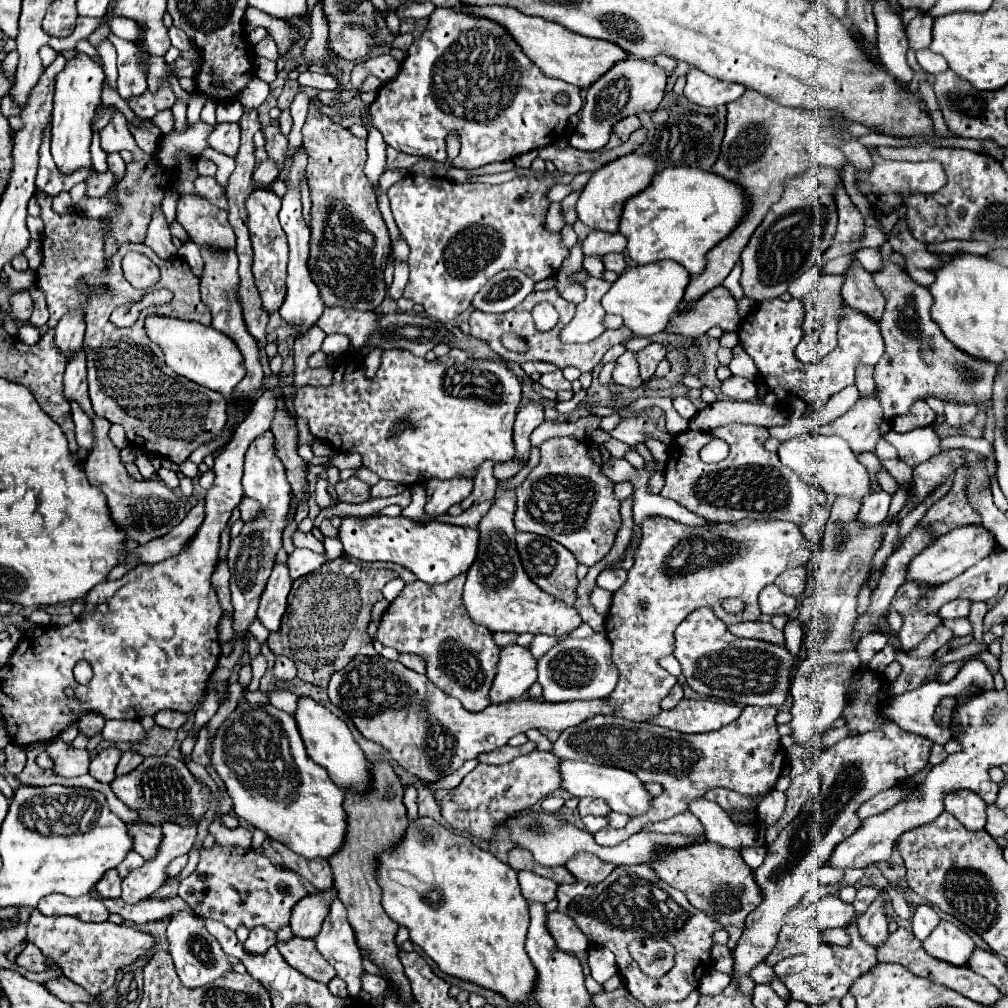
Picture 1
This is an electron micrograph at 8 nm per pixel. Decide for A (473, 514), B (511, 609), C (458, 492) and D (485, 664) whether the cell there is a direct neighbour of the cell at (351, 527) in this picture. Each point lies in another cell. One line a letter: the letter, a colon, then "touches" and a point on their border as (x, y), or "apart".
A: touches (461, 525)
B: touches (477, 550)
C: touches (426, 522)
D: touches (440, 583)

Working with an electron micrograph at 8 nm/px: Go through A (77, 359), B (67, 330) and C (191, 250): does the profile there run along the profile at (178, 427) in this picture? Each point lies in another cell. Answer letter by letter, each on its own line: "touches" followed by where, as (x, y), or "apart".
A: touches (87, 380)
B: touches (83, 320)
C: touches (189, 266)

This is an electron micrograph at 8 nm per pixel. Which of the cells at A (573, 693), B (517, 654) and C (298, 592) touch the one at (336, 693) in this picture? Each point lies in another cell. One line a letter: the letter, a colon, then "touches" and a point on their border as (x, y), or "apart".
A: touches (573, 700)
B: touches (509, 701)
C: touches (348, 663)

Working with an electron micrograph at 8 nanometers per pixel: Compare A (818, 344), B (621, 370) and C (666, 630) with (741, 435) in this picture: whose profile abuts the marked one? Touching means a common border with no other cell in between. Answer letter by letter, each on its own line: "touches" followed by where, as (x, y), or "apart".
A: apart
B: apart
C: touches (771, 519)

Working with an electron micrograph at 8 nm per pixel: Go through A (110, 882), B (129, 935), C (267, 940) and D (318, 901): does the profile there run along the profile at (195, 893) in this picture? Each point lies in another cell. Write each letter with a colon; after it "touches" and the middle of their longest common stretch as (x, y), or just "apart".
A: apart
B: apart
C: touches (264, 927)
D: touches (294, 906)

